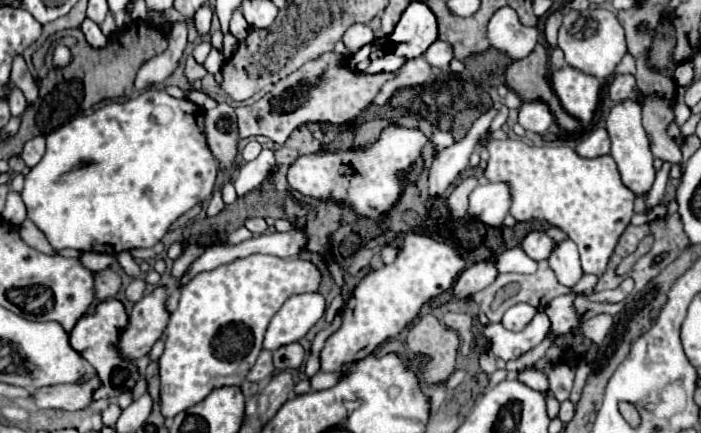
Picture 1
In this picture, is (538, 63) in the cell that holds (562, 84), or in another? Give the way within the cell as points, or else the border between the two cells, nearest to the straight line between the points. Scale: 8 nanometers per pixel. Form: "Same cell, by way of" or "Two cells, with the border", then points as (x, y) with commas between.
Two cells, with the border (550, 69), (550, 74), (548, 75), (550, 87), (560, 100), (561, 106), (572, 117), (579, 119), (582, 127)

